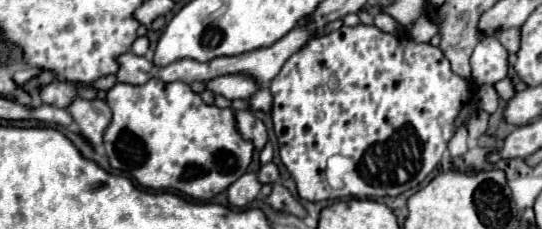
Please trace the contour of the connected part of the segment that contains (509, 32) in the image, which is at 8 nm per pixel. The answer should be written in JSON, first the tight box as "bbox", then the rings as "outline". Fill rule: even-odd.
{"bbox":[497,28,521,54],"outline":[[[519,28],[499,30],[497,38],[503,42],[503,46],[505,46],[511,54],[517,54],[517,52],[519,52],[519,40],[521,40],[521,32],[519,32]]]}

